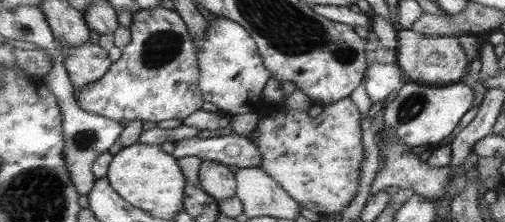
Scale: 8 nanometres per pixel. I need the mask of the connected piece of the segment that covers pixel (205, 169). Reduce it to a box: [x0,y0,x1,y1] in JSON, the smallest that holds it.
[198,161,234,202]

